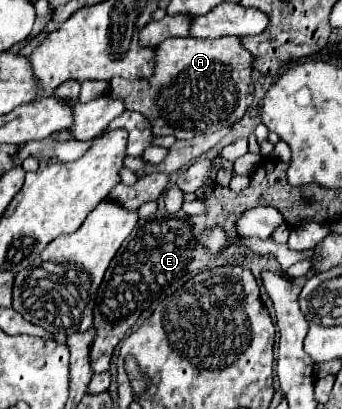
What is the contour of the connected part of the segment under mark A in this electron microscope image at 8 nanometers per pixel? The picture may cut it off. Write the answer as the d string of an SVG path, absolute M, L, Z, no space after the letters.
M176 37L176 39L166 39L162 41L162 45L156 47L152 77L134 81L114 77L110 81L112 93L108 91L108 97L120 99L128 111L142 113L152 127L152 135L174 135L176 139L192 139L202 133L214 133L242 119L242 115L246 113L246 109L252 105L254 99L254 85L250 71L252 71L252 57L250 53L246 53L246 49L242 49L242 43L236 37L220 37L210 41Z

